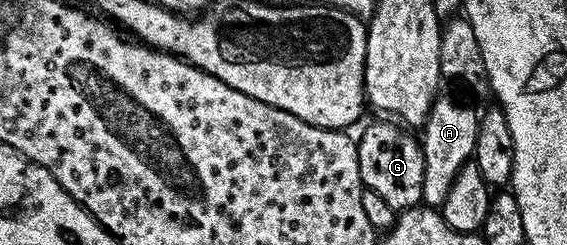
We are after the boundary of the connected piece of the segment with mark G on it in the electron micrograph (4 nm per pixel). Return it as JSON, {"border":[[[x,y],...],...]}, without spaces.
{"border":[[[389,119],[377,120],[381,121],[367,126],[362,131],[361,137],[356,138],[362,186],[375,191],[375,195],[379,195],[379,199],[383,199],[383,203],[387,203],[387,207],[395,211],[413,209],[422,204],[423,151],[421,142],[414,134],[413,137],[409,134],[412,132],[408,128]]]}

